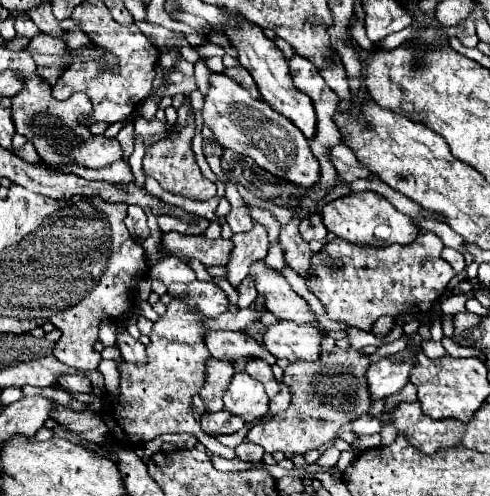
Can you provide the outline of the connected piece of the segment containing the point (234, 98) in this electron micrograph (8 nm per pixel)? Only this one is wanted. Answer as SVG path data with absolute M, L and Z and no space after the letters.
M223 72L211 74L201 116L223 148L251 156L263 170L283 176L285 180L291 180L299 186L311 186L319 180L319 162L313 156L307 138L303 138L303 132L291 120L275 112L267 102L251 98L243 86Z

